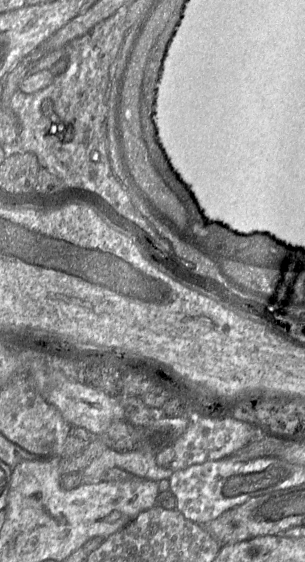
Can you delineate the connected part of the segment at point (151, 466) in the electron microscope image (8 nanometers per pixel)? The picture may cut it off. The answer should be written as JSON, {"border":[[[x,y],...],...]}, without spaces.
{"border":[[[107,448],[82,471],[82,483],[101,481],[101,475],[111,468],[119,468],[135,477],[155,482],[169,480],[173,474],[172,470],[158,466],[156,455],[150,452],[139,449],[118,452]]]}

